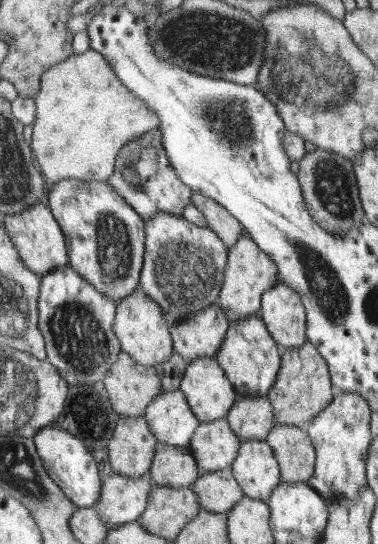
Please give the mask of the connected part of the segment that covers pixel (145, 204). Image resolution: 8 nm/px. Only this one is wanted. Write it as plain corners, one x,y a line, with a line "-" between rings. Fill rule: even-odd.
159,128
146,133
138,139
132,139
119,153
114,174
108,180
108,183
112,184
114,189
122,194
146,221
153,219
160,212
168,212
177,216
183,215
186,206
193,203
194,191
177,175
177,171
173,168
162,141
163,136
-
146,145
150,145
150,151
152,151
150,171
156,171
156,174
148,177
144,183
140,183
134,175
133,168
134,164
142,161
142,151
144,151

